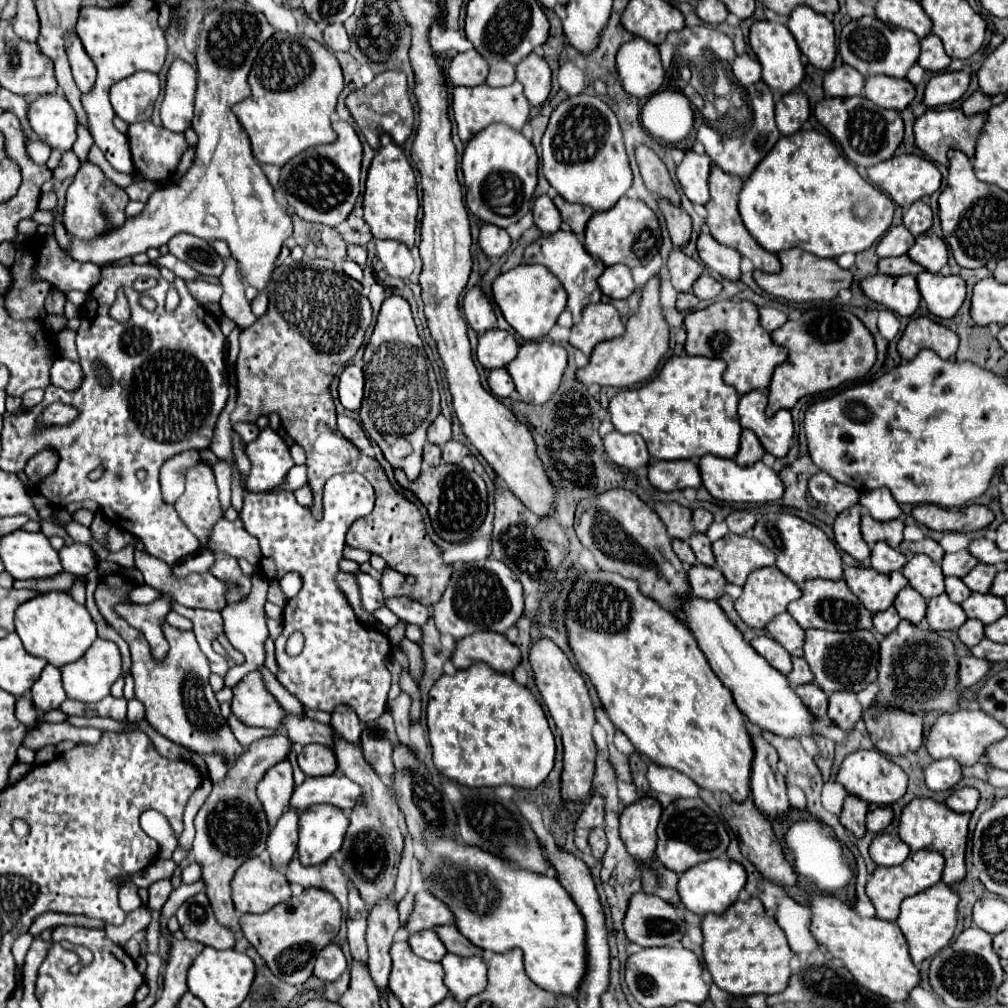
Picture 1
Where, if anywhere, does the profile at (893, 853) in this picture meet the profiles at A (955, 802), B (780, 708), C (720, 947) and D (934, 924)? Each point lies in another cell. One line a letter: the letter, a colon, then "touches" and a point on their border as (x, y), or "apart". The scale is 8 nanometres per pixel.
A: apart
B: apart
C: apart
D: apart

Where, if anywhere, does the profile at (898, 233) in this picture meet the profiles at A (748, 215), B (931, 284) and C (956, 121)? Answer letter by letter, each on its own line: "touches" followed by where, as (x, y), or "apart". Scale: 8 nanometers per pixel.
A: touches (883, 235)
B: apart
C: apart

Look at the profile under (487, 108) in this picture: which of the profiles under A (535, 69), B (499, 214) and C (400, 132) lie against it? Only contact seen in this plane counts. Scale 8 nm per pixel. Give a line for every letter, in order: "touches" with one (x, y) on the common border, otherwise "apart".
A: touches (524, 94)
B: touches (491, 125)
C: apart

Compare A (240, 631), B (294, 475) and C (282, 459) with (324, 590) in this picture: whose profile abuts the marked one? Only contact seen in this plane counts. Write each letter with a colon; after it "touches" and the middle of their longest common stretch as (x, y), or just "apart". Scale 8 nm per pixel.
A: touches (263, 577)
B: touches (279, 492)
C: touches (258, 492)

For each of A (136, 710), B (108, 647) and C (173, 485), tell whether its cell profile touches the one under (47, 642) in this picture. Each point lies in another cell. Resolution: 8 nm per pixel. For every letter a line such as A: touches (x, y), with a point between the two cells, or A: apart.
A: apart
B: touches (81, 655)
C: apart

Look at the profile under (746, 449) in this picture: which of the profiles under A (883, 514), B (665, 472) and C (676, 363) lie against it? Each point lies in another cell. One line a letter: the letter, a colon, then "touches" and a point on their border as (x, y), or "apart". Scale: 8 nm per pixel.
A: apart
B: apart
C: touches (738, 444)

